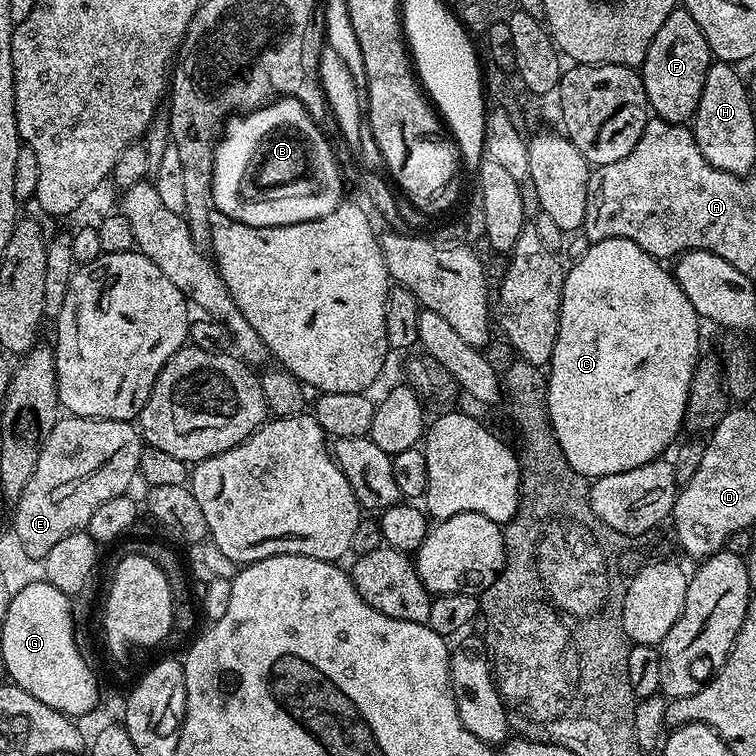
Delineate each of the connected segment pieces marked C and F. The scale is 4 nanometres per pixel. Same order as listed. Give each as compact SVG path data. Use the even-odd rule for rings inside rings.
M606 238L605 240L597 240L587 245L589 248L581 254L576 260L576 265L573 268L567 269L564 285L562 286L562 306L560 307L560 325L558 326L558 338L554 342L554 350L552 358L547 365L546 373L548 379L548 408L550 422L553 424L554 434L558 438L558 446L562 446L562 454L566 454L566 462L570 462L570 466L574 466L574 470L578 470L585 478L595 478L597 476L605 476L606 474L622 474L622 470L634 470L634 466L646 466L646 462L651 460L661 459L665 455L664 452L668 447L673 447L672 439L684 428L684 411L688 405L688 391L690 390L690 382L692 375L696 369L696 362L701 355L700 349L700 324L702 325L701 317L697 316L694 306L690 306L690 298L686 298L686 294L682 294L682 286L678 286L675 275L671 271L668 272L663 263L657 260L655 256L646 254L646 250L642 250L642 246L638 246L635 240L627 240L626 238Z
M682 6L676 7L670 18L662 22L662 30L654 34L654 42L650 42L642 65L649 109L659 119L668 120L671 124L691 121L696 115L708 66L713 60L702 30L698 30L698 22L694 22L694 18L690 18L690 14Z

